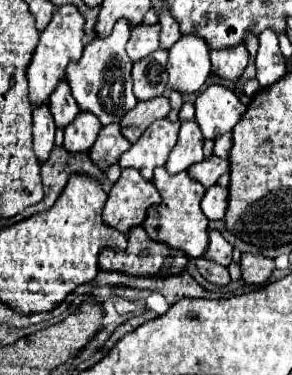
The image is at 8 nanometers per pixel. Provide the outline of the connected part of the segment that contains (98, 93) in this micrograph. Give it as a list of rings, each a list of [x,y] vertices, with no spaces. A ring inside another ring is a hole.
[[[119,20],[111,36],[93,38],[85,46],[81,60],[77,64],[69,64],[67,68],[67,82],[79,110],[95,114],[103,126],[121,122],[121,118],[137,104],[137,98],[133,96],[133,84],[131,84],[133,62],[125,52],[127,40],[129,40],[129,24],[125,24],[125,20]]]

